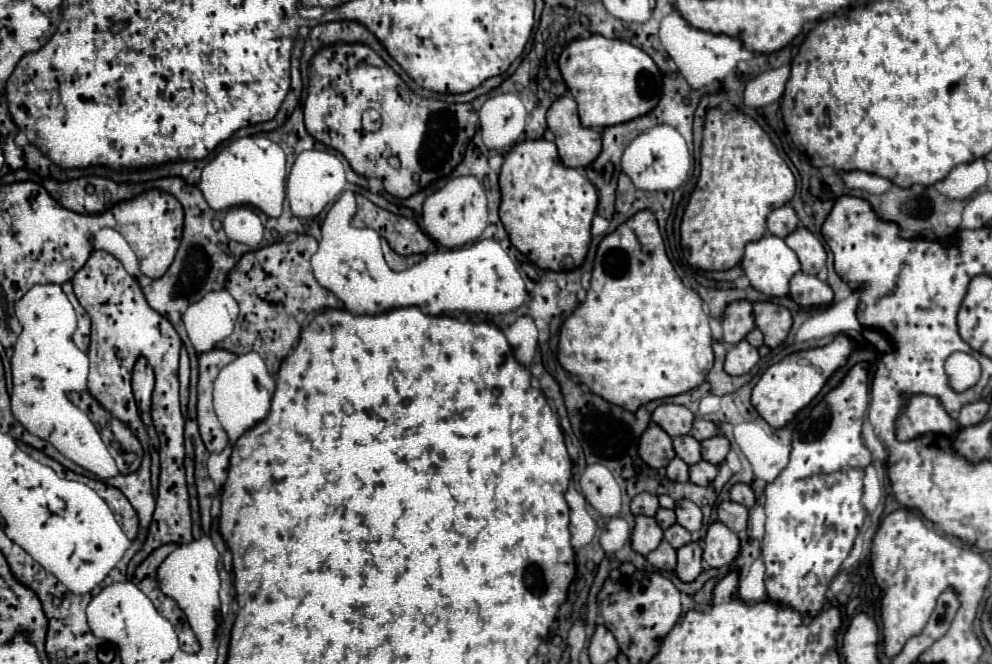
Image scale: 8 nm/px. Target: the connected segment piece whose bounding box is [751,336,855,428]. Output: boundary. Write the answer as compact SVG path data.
M837 336L831 344L821 346L821 348L811 348L811 350L801 350L801 352L793 352L787 358L783 358L781 362L773 364L757 382L757 386L753 388L753 396L751 402L757 408L757 412L773 426L773 428L781 428L785 426L789 420L793 420L793 416L811 402L811 398L817 396L817 392L821 392L825 380L839 368L839 364L847 362L847 356L855 350L855 342L847 336Z

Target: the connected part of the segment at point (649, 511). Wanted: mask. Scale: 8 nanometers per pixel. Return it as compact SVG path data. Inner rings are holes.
M637 494L631 502L631 512L637 514L645 514L645 516L655 516L655 512L659 510L659 498L655 494Z

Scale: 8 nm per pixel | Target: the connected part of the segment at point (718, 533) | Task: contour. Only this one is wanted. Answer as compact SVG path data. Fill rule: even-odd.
M715 522L709 526L707 538L705 538L703 560L711 568L721 568L725 564L731 564L739 556L739 552L741 552L739 536L733 530L729 530L721 522Z

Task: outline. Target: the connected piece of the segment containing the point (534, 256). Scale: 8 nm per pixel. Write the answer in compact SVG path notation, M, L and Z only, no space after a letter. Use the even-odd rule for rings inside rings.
M523 140L507 154L499 174L499 216L511 244L543 270L569 272L583 264L591 244L591 220L597 214L597 190L575 168L567 168L549 140Z

